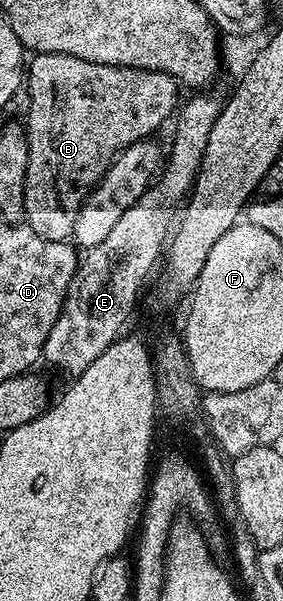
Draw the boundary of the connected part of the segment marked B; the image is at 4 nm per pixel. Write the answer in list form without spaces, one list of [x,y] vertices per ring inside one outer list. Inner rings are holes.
[[[38,53],[27,65],[27,93],[29,89],[29,158],[27,159],[27,183],[25,184],[25,220],[24,224],[48,241],[69,241],[73,236],[75,219],[79,215],[81,205],[89,196],[94,185],[100,181],[101,176],[109,170],[114,157],[138,139],[149,139],[154,136],[153,132],[164,123],[165,120],[174,116],[178,108],[177,89],[179,85],[170,74],[158,73],[152,69],[130,69],[123,65],[104,65],[103,63],[87,63],[87,59],[75,59],[71,55],[62,53]]]

